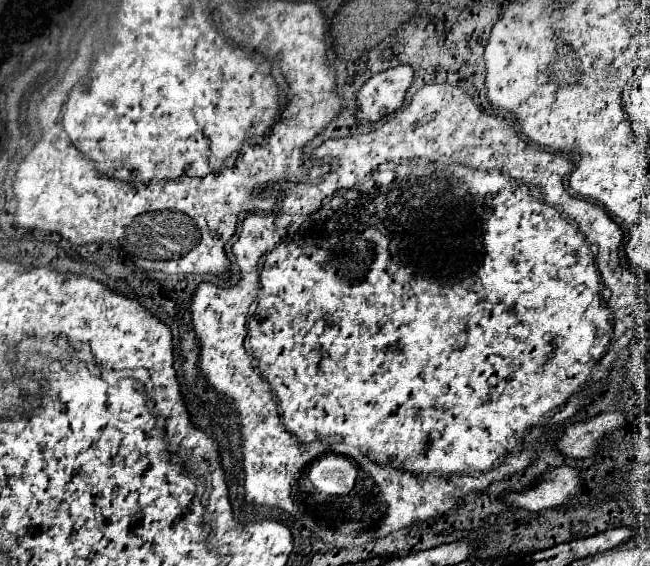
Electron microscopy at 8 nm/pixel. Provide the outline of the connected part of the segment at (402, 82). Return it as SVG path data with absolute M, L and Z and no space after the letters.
M409 64L389 68L381 74L375 74L357 94L361 122L375 122L383 116L399 110L405 102L405 94L413 84L413 68Z

